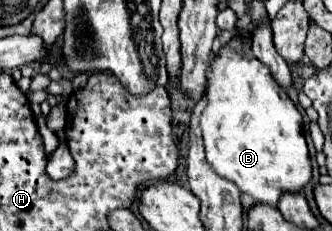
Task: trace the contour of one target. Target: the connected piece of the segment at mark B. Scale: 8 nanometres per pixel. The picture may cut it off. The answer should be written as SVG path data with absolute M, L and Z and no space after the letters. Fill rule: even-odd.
M269 22L253 30L251 52L237 54L229 46L221 46L217 52L211 52L205 88L207 108L201 114L201 130L207 162L213 170L237 184L241 192L253 196L255 202L275 206L281 194L301 192L311 180L311 160L301 128L303 118L287 92L281 90L281 86L289 88L293 80L287 62L273 46Z

